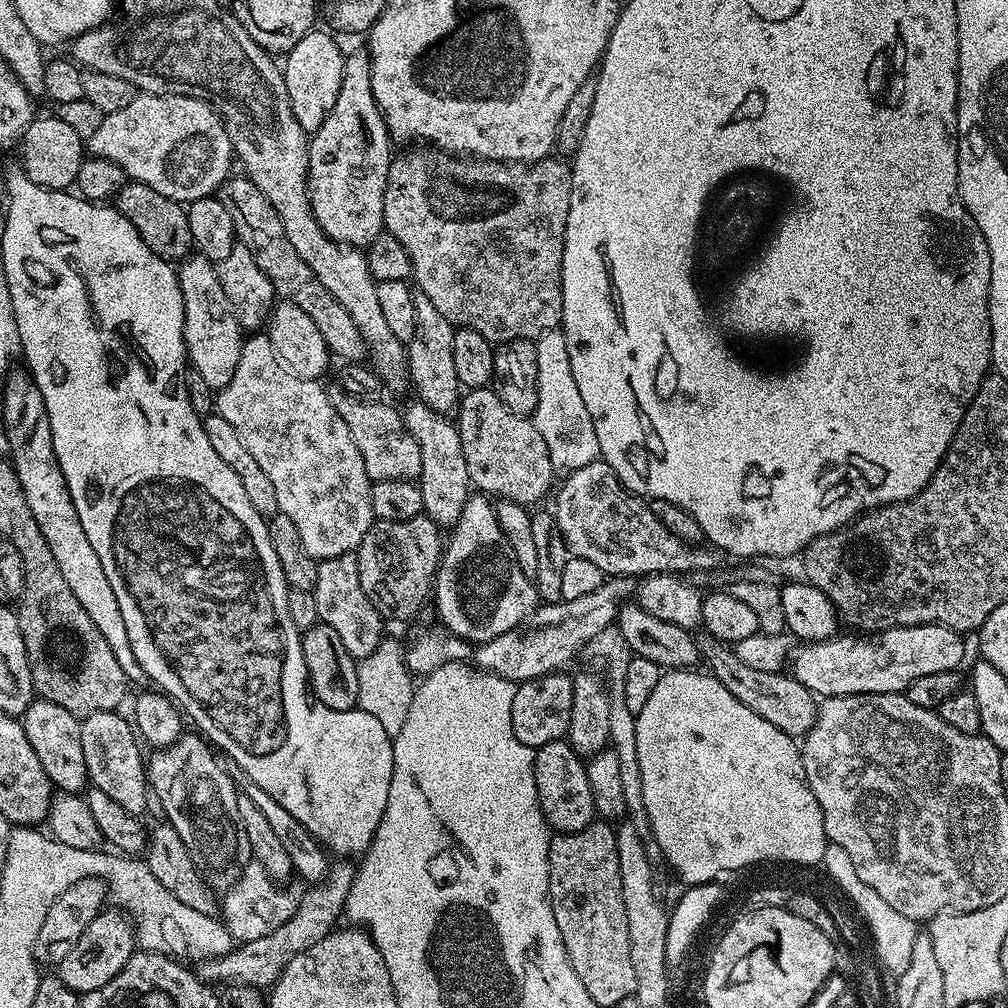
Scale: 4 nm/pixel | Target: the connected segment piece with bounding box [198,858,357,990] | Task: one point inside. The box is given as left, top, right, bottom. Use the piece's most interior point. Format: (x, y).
(257, 963)

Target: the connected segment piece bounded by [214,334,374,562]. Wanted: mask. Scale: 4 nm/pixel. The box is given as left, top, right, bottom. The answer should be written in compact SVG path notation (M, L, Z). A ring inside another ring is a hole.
M252 334L244 341L234 378L214 396L215 411L238 430L238 438L242 438L246 450L250 450L254 462L270 477L278 497L279 512L294 522L302 537L302 546L306 546L306 554L318 562L355 553L374 523L370 506L373 481L366 474L362 454L358 454L358 446L354 446L346 422L342 422L338 410L334 410L331 395L324 393L322 385L320 380L295 376L277 358L267 335Z

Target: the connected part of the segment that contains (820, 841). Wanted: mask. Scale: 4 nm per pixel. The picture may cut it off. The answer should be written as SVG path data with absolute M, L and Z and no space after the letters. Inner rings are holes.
M668 670L660 677L660 681L651 691L650 698L642 712L636 714L638 730L638 770L642 770L642 798L646 802L646 814L652 827L652 839L658 842L660 855L685 880L685 885L705 884L705 875L716 872L716 868L732 868L732 864L744 864L744 860L756 860L756 856L792 856L792 860L802 860L808 866L816 866L823 861L824 851L830 843L824 832L822 810L818 806L818 798L814 798L814 790L806 782L806 770L800 757L801 745L793 737L783 733L765 718L754 714L753 710L744 706L734 698L726 686L711 674L696 672L700 670Z

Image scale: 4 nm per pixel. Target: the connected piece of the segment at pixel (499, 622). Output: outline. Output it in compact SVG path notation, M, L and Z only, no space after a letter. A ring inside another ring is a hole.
M484 494L469 495L458 522L450 529L450 535L440 557L440 567L436 570L434 581L436 612L440 615L441 622L449 628L448 632L453 637L467 640L472 646L479 646L498 638L498 634L506 634L521 627L532 615L532 609L537 607L536 585L533 577L522 574L506 542L506 534L502 534L493 501Z

